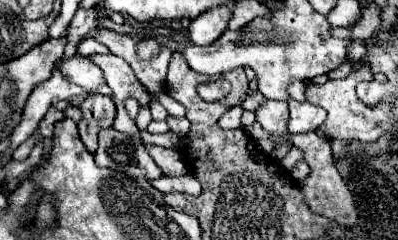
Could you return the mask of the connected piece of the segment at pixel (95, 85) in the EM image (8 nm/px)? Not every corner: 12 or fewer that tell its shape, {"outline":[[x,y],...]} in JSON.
{"outline":[[81,55],[63,61],[71,83],[95,93],[105,83],[103,71]]}

